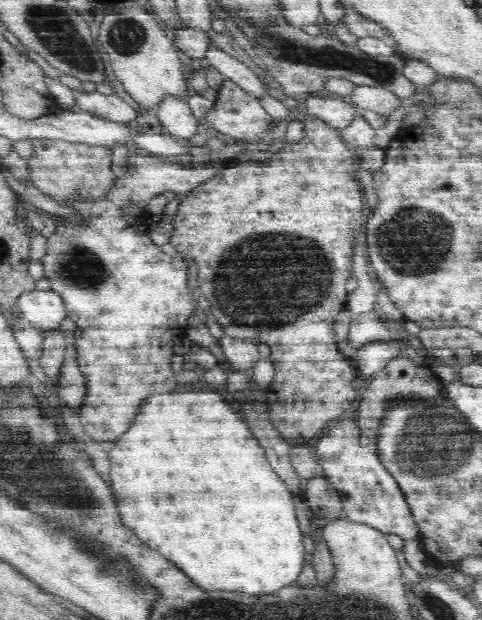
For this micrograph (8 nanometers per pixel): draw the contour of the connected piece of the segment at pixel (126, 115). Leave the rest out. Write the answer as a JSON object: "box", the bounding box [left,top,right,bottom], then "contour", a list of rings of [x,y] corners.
{"box":[73,89,137,124],"contour":[[[84,89],[73,90],[75,93],[75,105],[84,112],[103,117],[117,123],[134,124],[137,113],[127,104],[127,98],[120,91],[112,95],[104,95],[94,92],[86,92]]]}

